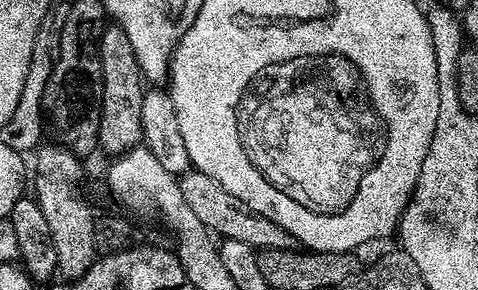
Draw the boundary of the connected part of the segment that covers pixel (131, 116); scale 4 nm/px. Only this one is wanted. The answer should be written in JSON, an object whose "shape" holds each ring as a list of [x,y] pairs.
{"shape":[[[112,22],[100,33],[98,41],[100,61],[102,62],[102,114],[100,115],[101,149],[119,153],[121,150],[137,147],[144,139],[142,130],[142,102],[146,91],[145,81],[140,74],[138,58],[126,30]]]}

